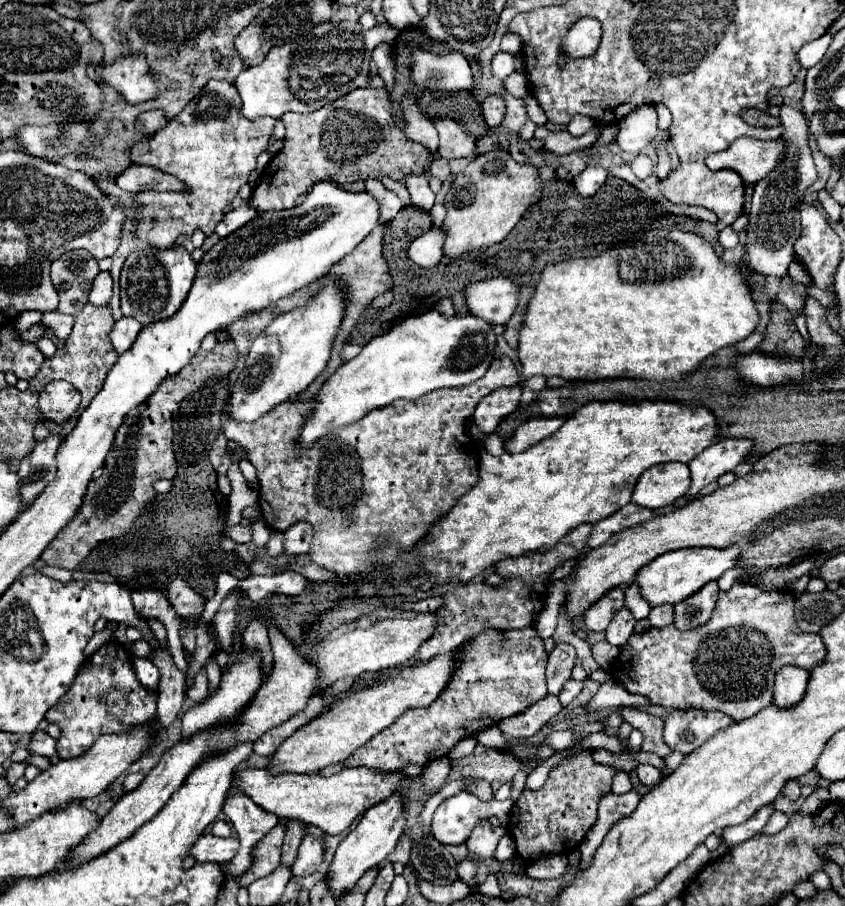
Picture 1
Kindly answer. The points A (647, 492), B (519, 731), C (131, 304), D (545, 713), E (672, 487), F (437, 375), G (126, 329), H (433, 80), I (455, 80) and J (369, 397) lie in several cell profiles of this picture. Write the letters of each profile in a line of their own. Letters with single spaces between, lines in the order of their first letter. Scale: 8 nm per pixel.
A E
B D
C
F J
G
H I

